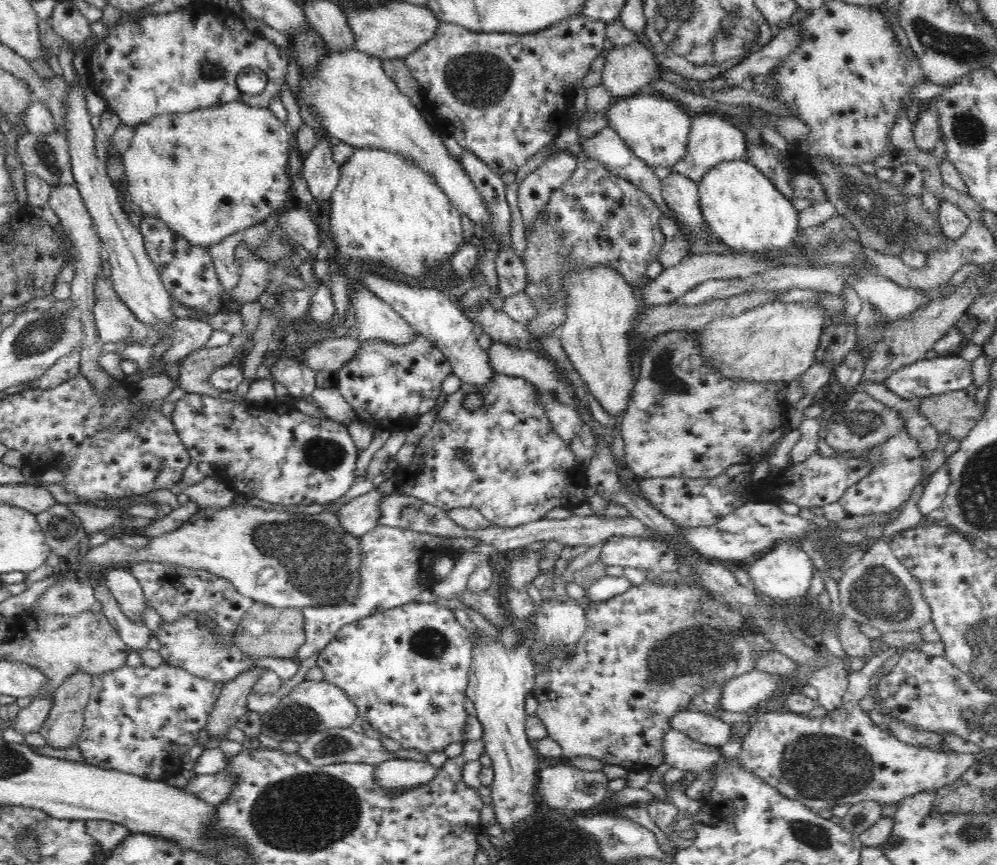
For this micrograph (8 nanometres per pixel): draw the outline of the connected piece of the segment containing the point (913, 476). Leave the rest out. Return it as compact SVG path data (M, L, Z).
M906 430L898 432L896 436L888 438L886 442L874 446L870 452L858 457L870 461L872 472L860 482L850 485L839 498L839 504L848 515L890 513L908 501L912 490L922 479L925 457L914 437Z

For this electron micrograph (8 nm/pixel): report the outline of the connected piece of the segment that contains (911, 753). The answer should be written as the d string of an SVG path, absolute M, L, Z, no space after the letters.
M889 646L887 651L865 664L862 670L850 673L842 704L822 718L792 711L755 712L749 718L751 726L736 757L740 766L790 798L790 801L799 801L816 814L861 801L898 806L906 796L937 791L958 780L967 768L977 762L974 754L914 746L898 740L878 726L874 728L877 736L874 740L856 740L862 736L862 732L866 734L872 730L873 722L858 703L872 688L869 687L872 675L893 655L903 653L897 647Z

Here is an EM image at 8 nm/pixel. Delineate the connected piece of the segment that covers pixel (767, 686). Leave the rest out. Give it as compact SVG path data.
M758 670L746 672L742 676L736 676L736 678L730 678L726 681L726 684L721 688L719 706L728 712L747 712L749 708L754 710L759 708L766 698L770 698L780 684L782 684L780 675L772 675Z

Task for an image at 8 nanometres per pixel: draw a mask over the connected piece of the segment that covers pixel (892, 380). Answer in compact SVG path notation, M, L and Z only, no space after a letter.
M960 355L938 356L932 359L924 358L896 370L890 378L886 378L882 383L892 392L898 394L900 398L906 400L923 399L930 395L968 388L970 383L973 382L972 364L972 361L965 360Z

